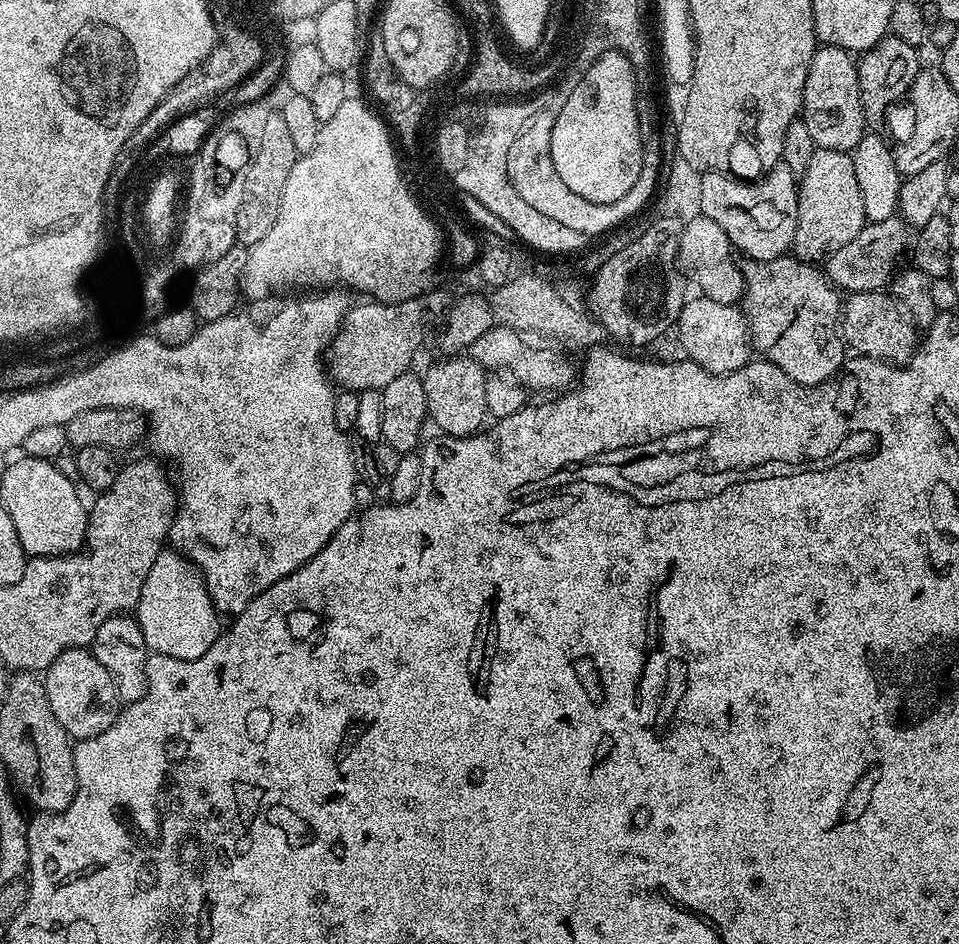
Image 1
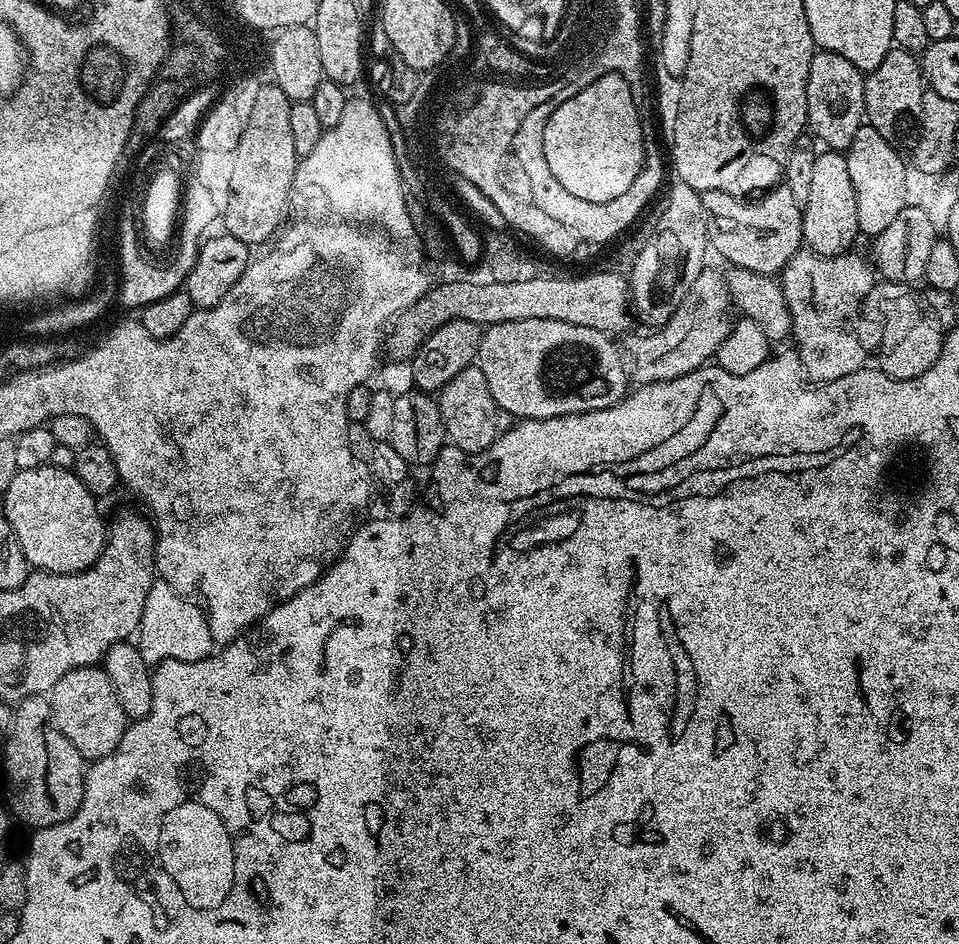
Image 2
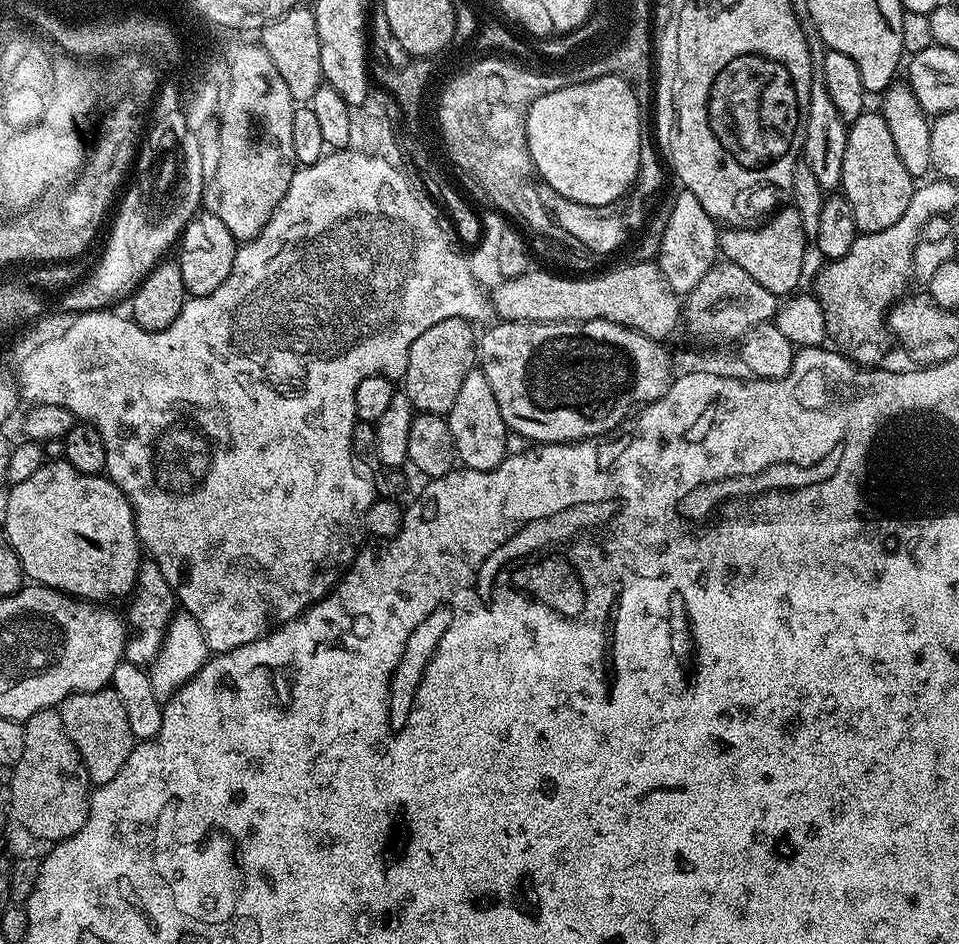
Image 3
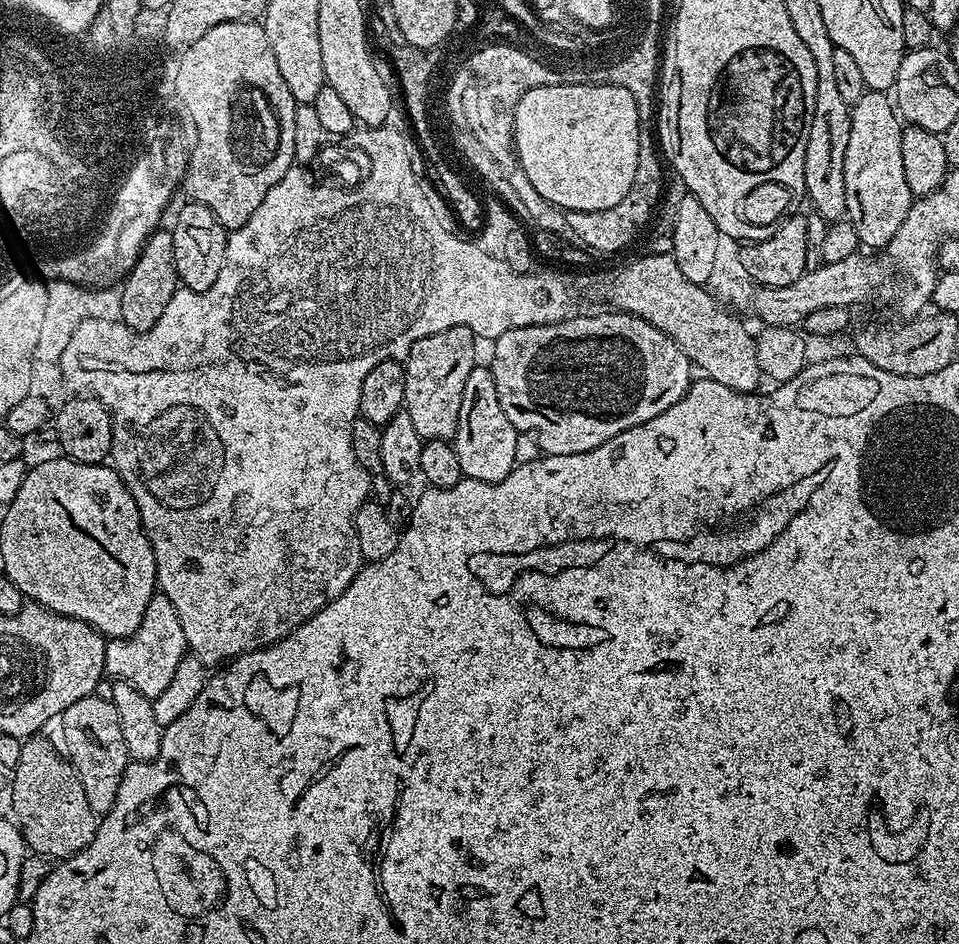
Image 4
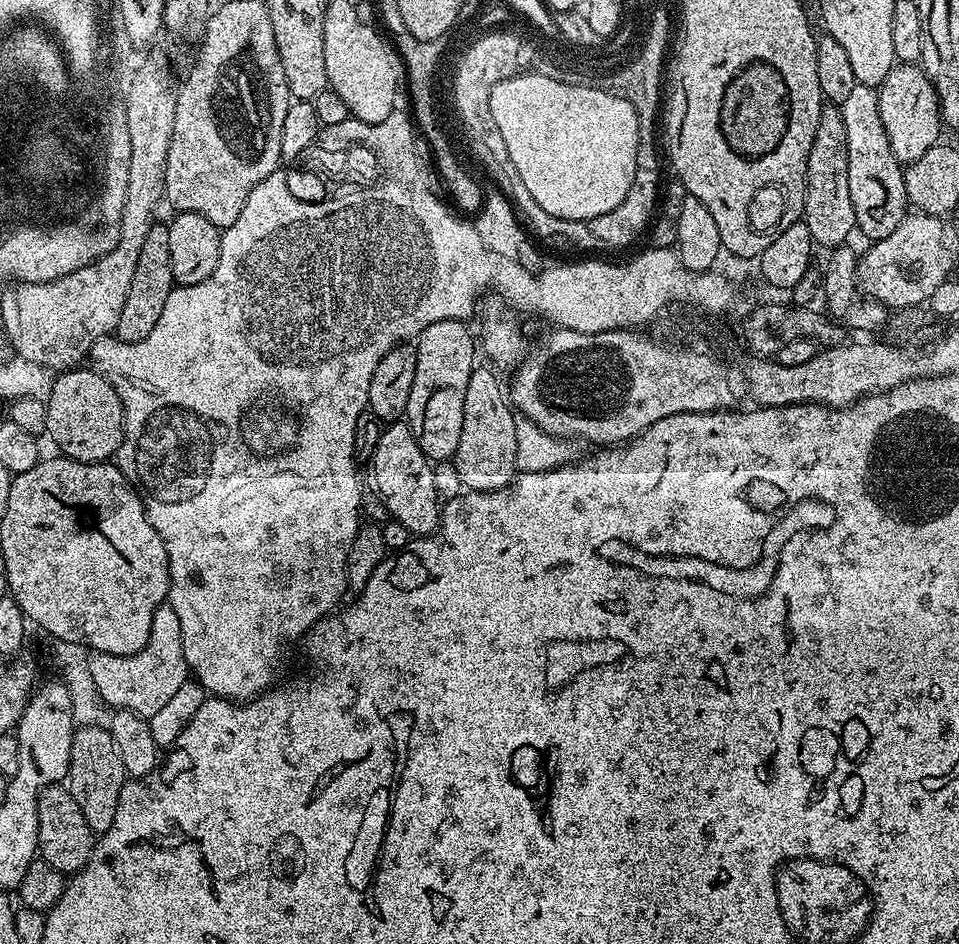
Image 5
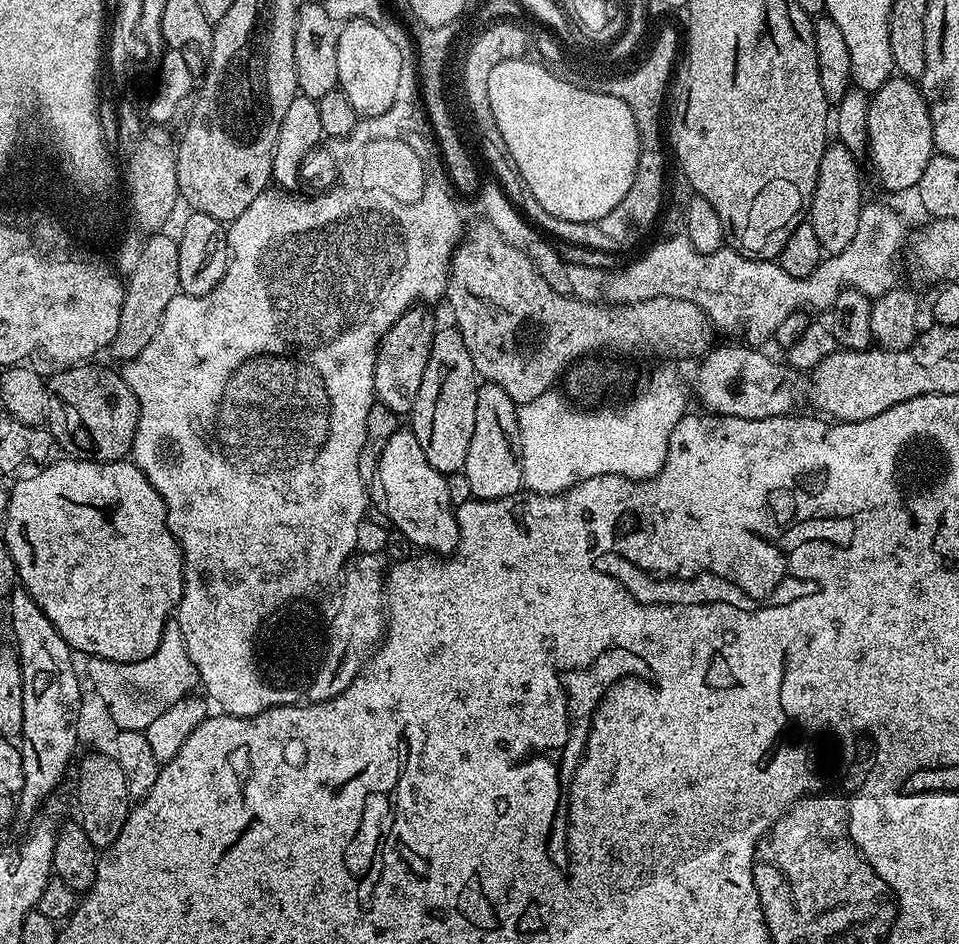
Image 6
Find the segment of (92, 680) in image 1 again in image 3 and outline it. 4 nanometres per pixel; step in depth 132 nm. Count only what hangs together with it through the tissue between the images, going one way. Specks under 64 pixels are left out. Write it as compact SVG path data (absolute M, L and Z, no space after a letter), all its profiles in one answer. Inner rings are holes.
M110 686L93 692L76 692L61 702L58 711L70 742L74 742L80 751L89 781L96 786L110 782L110 778L114 778L114 774L126 766L126 758L130 758L134 747L134 737L130 722L126 722L126 706L122 706L122 698L118 698Z

